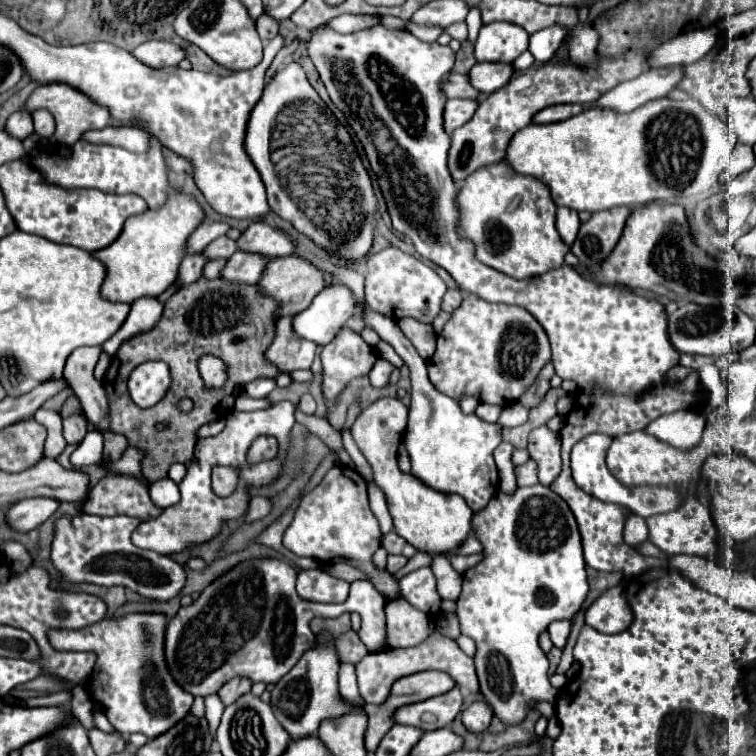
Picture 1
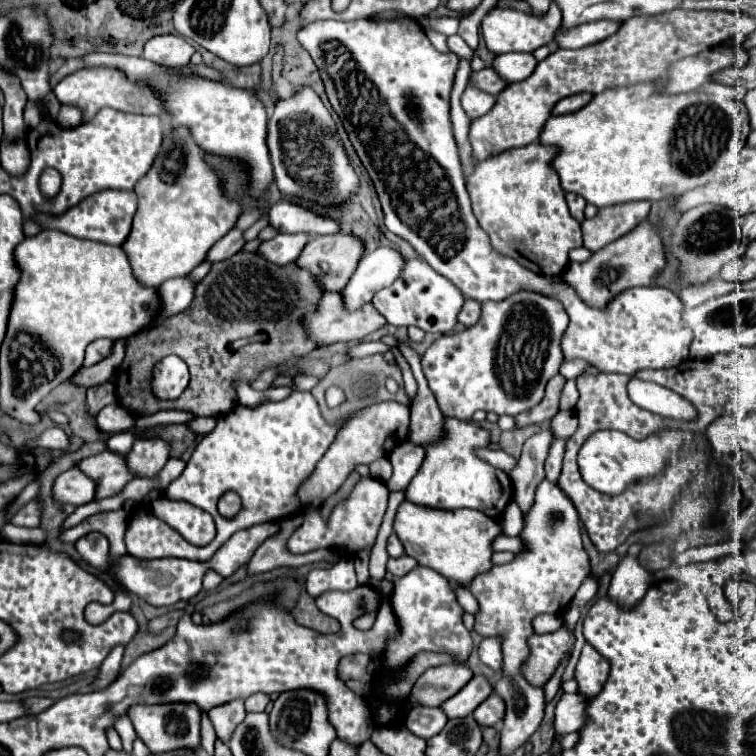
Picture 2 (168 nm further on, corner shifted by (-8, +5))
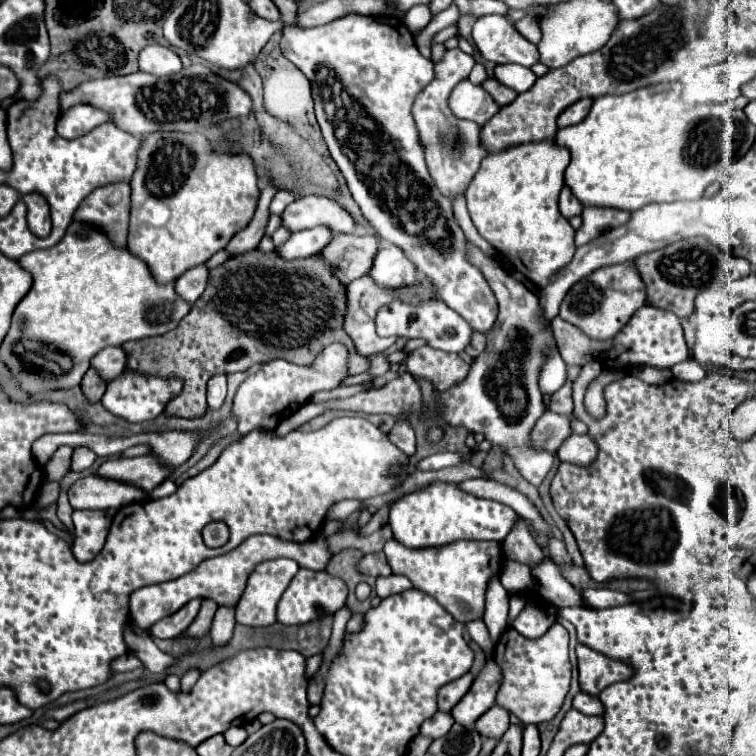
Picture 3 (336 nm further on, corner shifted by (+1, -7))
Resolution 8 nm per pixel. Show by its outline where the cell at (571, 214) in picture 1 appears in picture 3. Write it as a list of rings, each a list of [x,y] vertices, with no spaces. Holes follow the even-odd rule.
[[[562,188],[560,192],[560,212],[564,218],[572,218],[572,216],[578,216],[582,214],[582,204],[578,202],[578,198],[570,192],[570,188]]]

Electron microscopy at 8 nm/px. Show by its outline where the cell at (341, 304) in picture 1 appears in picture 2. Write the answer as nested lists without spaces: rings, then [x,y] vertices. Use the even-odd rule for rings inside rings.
[[[377,248],[365,254],[347,286],[341,290],[347,310],[359,310],[363,304],[369,304],[377,290],[389,286],[399,276],[401,266],[403,256],[393,248]]]

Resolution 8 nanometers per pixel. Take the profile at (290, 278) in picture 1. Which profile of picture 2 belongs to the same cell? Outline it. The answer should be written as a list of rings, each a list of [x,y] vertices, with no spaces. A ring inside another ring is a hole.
[[[331,234],[331,236],[311,238],[305,244],[303,252],[299,254],[299,260],[295,260],[295,264],[299,264],[299,268],[305,268],[307,272],[311,272],[311,276],[315,276],[315,282],[321,286],[323,292],[341,292],[345,288],[347,280],[351,278],[351,274],[355,272],[361,256],[363,256],[363,242],[359,238]]]

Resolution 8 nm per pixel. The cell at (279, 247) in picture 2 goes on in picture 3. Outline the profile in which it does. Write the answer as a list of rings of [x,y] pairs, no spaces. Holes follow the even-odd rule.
[[[326,226],[294,232],[292,238],[278,248],[278,254],[286,260],[308,258],[308,256],[314,256],[314,254],[322,252],[322,248],[326,248],[326,244],[330,240],[332,240],[332,232]]]

